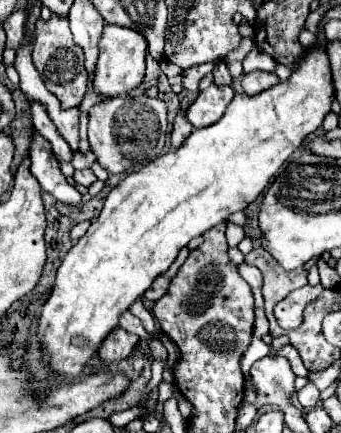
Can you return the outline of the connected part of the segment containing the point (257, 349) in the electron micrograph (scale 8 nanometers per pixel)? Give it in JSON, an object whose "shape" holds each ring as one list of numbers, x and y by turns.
{"shape":[[253,337,251,345,247,347,247,351,245,351,243,357,241,357,241,369,243,369,243,375,249,377,249,369,251,369,251,365,253,365,255,361,263,359,265,355,269,355,269,351,271,351,269,345,265,345,261,339]]}

